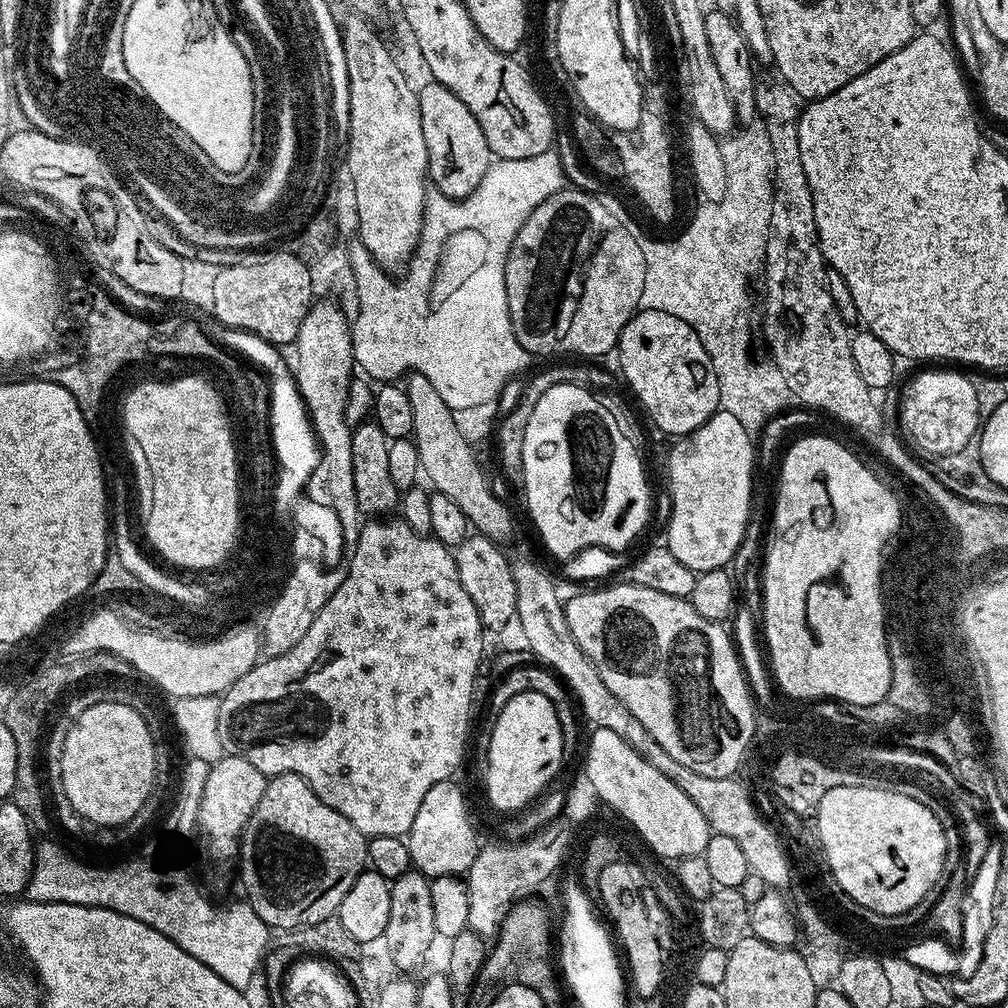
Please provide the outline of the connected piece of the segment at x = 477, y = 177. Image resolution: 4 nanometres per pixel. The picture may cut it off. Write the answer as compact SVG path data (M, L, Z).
M435 82L419 94L422 138L426 138L428 175L435 191L446 194L451 200L465 200L482 182L486 170L494 163L486 134L478 126L478 118L466 110L466 105L446 86Z

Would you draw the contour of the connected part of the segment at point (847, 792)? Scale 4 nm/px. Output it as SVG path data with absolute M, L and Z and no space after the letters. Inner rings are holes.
M840 782L837 783L834 790L830 790L830 794L821 798L814 809L814 815L816 815L814 827L820 835L820 842L823 854L828 861L831 879L836 880L838 886L850 899L866 906L877 917L887 918L894 914L902 914L902 910L910 910L910 906L922 902L926 890L930 890L930 886L934 886L934 882L938 882L938 874L941 873L942 864L946 858L946 834L942 834L942 826L938 826L938 818L934 818L934 814L930 810L926 810L926 806L922 806L922 802L914 802L914 799L906 798L905 795L896 794L891 790L864 789L862 784L857 782Z

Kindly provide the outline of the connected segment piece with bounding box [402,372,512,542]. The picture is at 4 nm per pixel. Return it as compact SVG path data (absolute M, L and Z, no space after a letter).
M411 373L403 381L402 387L410 398L410 410L414 413L412 436L416 441L423 479L428 479L427 483L435 491L451 498L462 509L462 514L466 514L469 525L479 535L497 542L510 539L512 512L492 493L492 488L476 461L475 450L468 445L468 436L457 413L450 406L446 406L446 402L438 395L438 390L434 390L430 378L422 374Z

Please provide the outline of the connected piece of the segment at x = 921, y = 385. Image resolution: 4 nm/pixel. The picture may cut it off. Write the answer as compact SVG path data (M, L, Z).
M932 366L929 372L920 372L904 388L904 397L900 400L900 428L903 439L937 473L943 474L948 468L958 468L958 456L970 454L972 440L980 440L984 424L990 418L992 411L985 411L974 385L974 375L968 370L951 372L948 366Z

